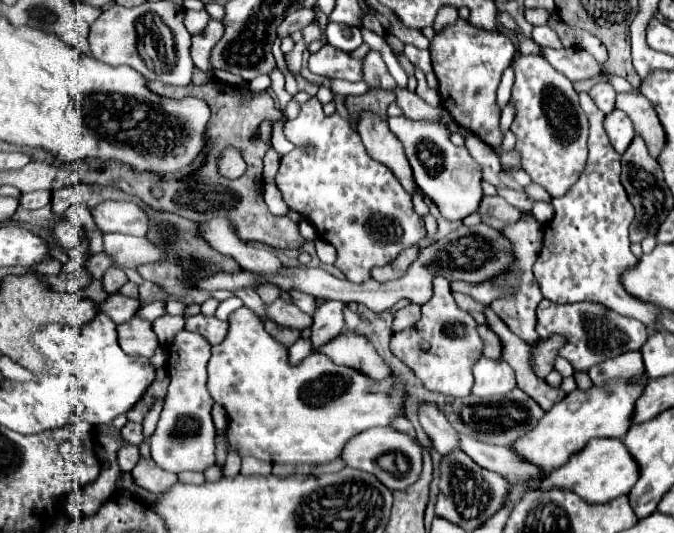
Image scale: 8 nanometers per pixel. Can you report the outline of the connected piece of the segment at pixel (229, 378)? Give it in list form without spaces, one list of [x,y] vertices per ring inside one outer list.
[[[240,307],[238,311],[234,311],[234,313],[230,315],[228,321],[230,321],[228,337],[226,337],[220,345],[212,347],[212,359],[210,359],[210,363],[208,363],[208,391],[210,391],[212,399],[214,399],[216,403],[220,403],[220,405],[228,411],[228,419],[230,419],[228,429],[226,429],[226,449],[228,449],[228,453],[230,453],[230,451],[236,451],[240,457],[254,457],[254,459],[260,459],[260,461],[266,461],[266,463],[272,463],[272,465],[274,465],[274,463],[288,463],[288,465],[304,465],[304,463],[308,463],[308,465],[322,465],[322,463],[330,463],[332,459],[336,459],[336,457],[340,455],[344,443],[346,443],[350,437],[354,437],[354,435],[358,435],[360,431],[370,429],[370,427],[388,425],[396,415],[404,415],[404,395],[406,395],[406,391],[404,391],[404,385],[400,383],[400,379],[398,379],[396,375],[392,375],[390,379],[384,379],[384,381],[372,381],[372,379],[368,379],[366,375],[362,375],[362,373],[358,373],[358,371],[354,371],[354,369],[350,369],[350,367],[340,367],[340,365],[336,365],[336,363],[334,363],[330,357],[326,357],[324,353],[310,353],[298,367],[290,367],[290,365],[288,365],[288,349],[286,349],[284,345],[276,343],[276,341],[264,331],[264,323],[262,323],[262,319],[260,319],[254,311],[250,311],[248,307]]]

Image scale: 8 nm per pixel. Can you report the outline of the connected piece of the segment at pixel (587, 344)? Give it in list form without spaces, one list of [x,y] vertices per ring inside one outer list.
[[[542,299],[538,309],[538,325],[536,331],[542,339],[546,339],[550,333],[560,333],[568,337],[568,343],[560,349],[560,355],[566,357],[574,371],[588,371],[592,365],[602,363],[604,359],[616,357],[626,351],[636,351],[644,345],[648,339],[646,327],[630,317],[622,317],[616,311],[598,305],[598,303],[568,303],[568,305],[556,305],[548,299]]]

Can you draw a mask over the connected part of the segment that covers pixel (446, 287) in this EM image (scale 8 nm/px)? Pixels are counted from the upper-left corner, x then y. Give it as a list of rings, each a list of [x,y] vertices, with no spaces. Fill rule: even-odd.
[[[436,277],[432,285],[434,295],[428,303],[422,305],[420,321],[414,327],[396,333],[390,341],[390,349],[416,373],[416,377],[424,383],[426,389],[454,397],[468,397],[474,383],[472,365],[482,357],[482,339],[476,331],[476,321],[470,317],[470,313],[462,311],[456,305],[450,293],[450,283],[444,281],[444,277]],[[422,341],[430,345],[426,351],[422,349]]]

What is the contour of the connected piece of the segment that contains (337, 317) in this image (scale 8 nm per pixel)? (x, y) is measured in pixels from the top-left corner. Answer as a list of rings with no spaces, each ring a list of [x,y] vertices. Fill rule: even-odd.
[[[326,301],[316,313],[314,313],[314,325],[312,325],[312,351],[318,351],[322,345],[332,341],[332,337],[338,337],[344,329],[342,319],[342,301]]]

